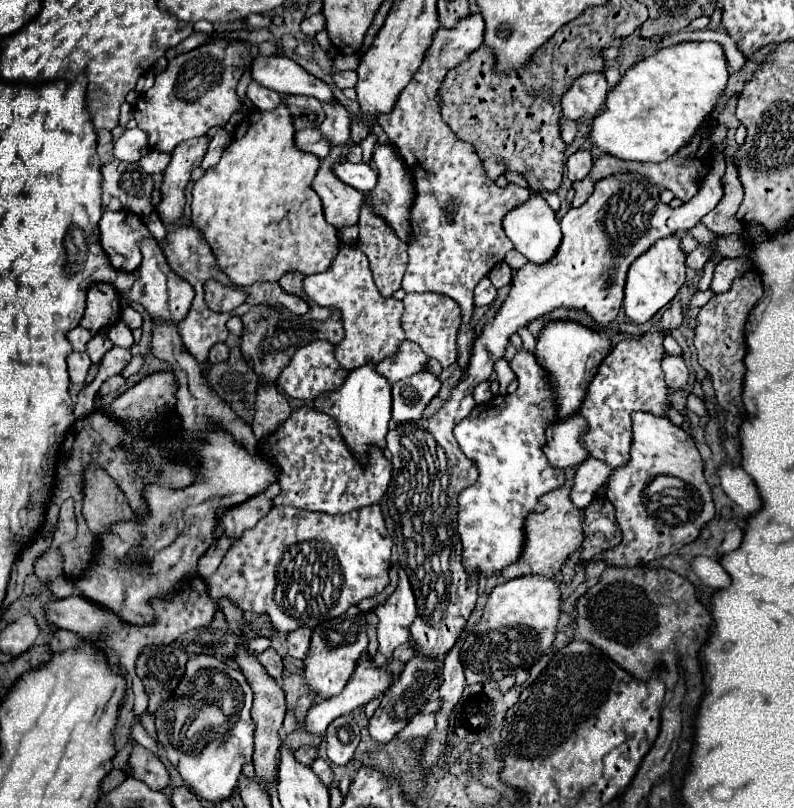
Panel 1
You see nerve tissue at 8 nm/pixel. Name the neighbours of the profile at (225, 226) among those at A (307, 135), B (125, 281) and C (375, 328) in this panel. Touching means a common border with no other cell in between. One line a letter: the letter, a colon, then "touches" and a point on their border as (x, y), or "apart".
A: touches (304, 151)
B: apart
C: touches (329, 266)

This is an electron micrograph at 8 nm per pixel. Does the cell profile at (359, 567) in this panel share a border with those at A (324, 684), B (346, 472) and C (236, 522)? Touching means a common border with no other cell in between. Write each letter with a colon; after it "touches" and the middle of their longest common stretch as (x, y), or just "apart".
A: touches (334, 617)
B: touches (322, 511)
C: touches (253, 526)

